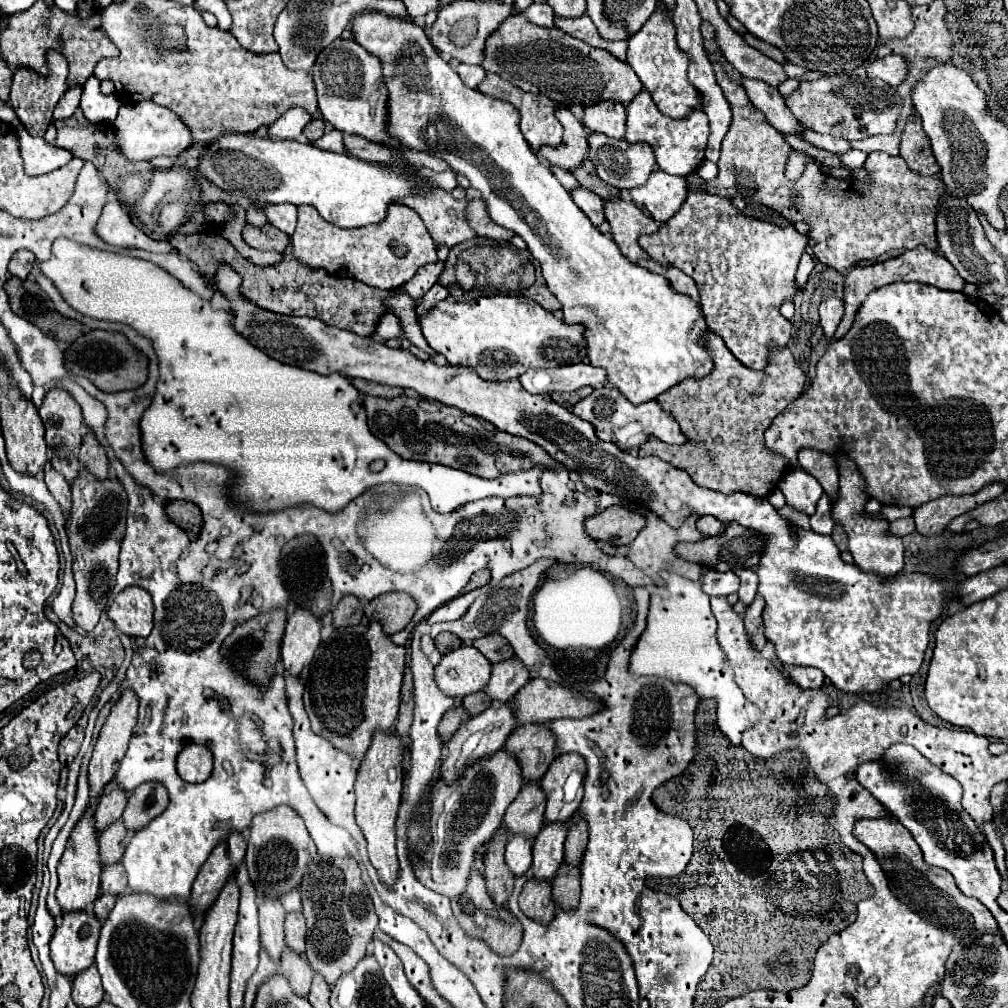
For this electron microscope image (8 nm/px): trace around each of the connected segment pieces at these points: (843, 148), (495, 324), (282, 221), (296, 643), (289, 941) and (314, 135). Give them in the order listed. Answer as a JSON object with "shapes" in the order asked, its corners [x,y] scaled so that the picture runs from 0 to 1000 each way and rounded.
{"shapes":[[[[801,129],[797,133],[797,139],[813,145],[813,147],[818,147],[822,151],[828,151],[828,153],[836,153],[836,151],[842,151],[844,149],[844,143],[838,141],[838,139],[832,139],[832,137],[826,137],[826,135],[820,135],[820,133],[811,133],[811,131],[805,131]]],[[[477,294],[467,300],[451,300],[443,296],[416,313],[414,319],[424,341],[432,349],[439,351],[445,361],[463,361],[465,365],[471,365],[471,369],[475,369],[479,377],[509,377],[525,365],[551,365],[580,357],[578,325],[574,325],[574,321],[561,321],[545,308],[519,294]]],[[[273,202],[273,204],[263,204],[261,208],[265,210],[265,216],[273,226],[281,228],[283,232],[291,232],[293,222],[295,222],[295,204]]],[[[295,603],[283,623],[283,631],[279,637],[279,653],[283,659],[283,665],[291,671],[297,671],[301,661],[311,655],[313,645],[318,639],[318,615],[303,605]]],[[[289,905],[283,911],[283,937],[293,944],[303,944],[303,911],[299,905]]],[[[309,119],[303,127],[301,127],[301,133],[307,141],[313,141],[320,135],[320,127],[322,127],[322,121],[320,119]]]]}

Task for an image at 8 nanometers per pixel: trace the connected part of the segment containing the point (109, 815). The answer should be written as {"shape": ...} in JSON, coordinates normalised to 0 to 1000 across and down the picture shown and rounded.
{"shape":[[[118,780],[110,782],[108,786],[102,788],[102,794],[94,802],[94,813],[96,813],[96,823],[102,825],[102,821],[114,813],[120,812],[122,804],[126,798],[126,788]]]}

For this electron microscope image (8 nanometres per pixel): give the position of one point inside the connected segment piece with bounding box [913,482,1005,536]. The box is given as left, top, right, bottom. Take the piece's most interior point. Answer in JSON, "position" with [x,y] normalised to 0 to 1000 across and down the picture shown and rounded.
{"position":[924,514]}

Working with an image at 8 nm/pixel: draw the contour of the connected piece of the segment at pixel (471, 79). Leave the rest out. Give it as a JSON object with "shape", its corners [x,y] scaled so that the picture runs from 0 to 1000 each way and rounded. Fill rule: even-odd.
{"shape":[[[455,63],[453,65],[453,73],[457,75],[457,79],[467,85],[473,87],[473,83],[481,77],[481,69],[477,65],[463,65],[463,63]]]}

